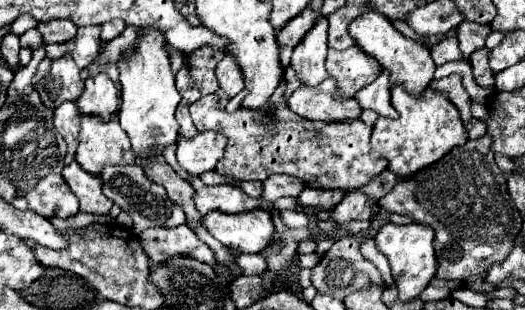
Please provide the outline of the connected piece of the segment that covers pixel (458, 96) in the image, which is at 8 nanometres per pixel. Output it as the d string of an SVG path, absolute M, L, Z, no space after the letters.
M452 74L452 76L440 78L440 80L432 80L430 84L432 84L432 86L430 86L432 90L444 92L444 94L448 96L448 100L460 110L462 122L470 122L470 120L472 120L472 114L470 114L470 96L468 96L468 92L466 92L464 86L462 86L460 76Z

